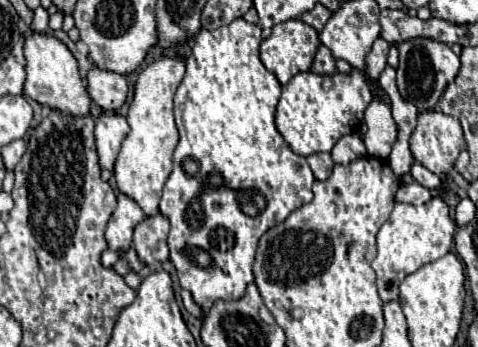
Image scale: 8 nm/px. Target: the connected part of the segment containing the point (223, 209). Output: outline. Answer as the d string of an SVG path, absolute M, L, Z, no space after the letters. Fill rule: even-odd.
M234 19L230 25L224 25L220 29L214 29L214 31L206 31L202 29L198 35L196 35L196 41L194 41L194 47L192 47L192 53L188 55L186 59L186 75L174 95L174 115L176 115L176 125L178 125L178 131L180 131L180 143L176 145L176 151L174 151L174 171L172 175L168 177L166 185L164 185L164 193L162 193L162 201L160 201L160 213L166 215L170 219L170 235L168 235L168 247L170 247L170 261L174 263L176 271L178 271L178 279L180 279L180 285L182 289L188 289L192 293L192 299L194 303L202 309L202 313L210 311L210 307L218 301L218 299L240 299L244 293L246 293L246 287L248 283L254 281L254 273L252 273L252 265L254 265L254 255L256 255L256 247L258 247L258 239L274 225L282 223L292 211L296 211L298 207L306 205L312 201L312 183L316 181L312 171L310 171L310 165L306 163L306 157L302 155L296 155L290 145L282 139L282 135L278 133L276 129L276 123L274 123L274 115L276 115L276 105L278 105L278 99L280 99L280 83L278 79L262 65L260 61L260 39L254 35L254 27L256 25L250 25L246 23L244 19ZM210 175L218 175L220 181L214 183L210 181ZM242 189L256 189L260 193L268 193L268 209L264 209L260 215L256 217L250 217L246 213L242 213L240 209L240 203L238 203L238 191ZM192 249L202 249L210 255L210 265L208 267L200 267L188 253Z

